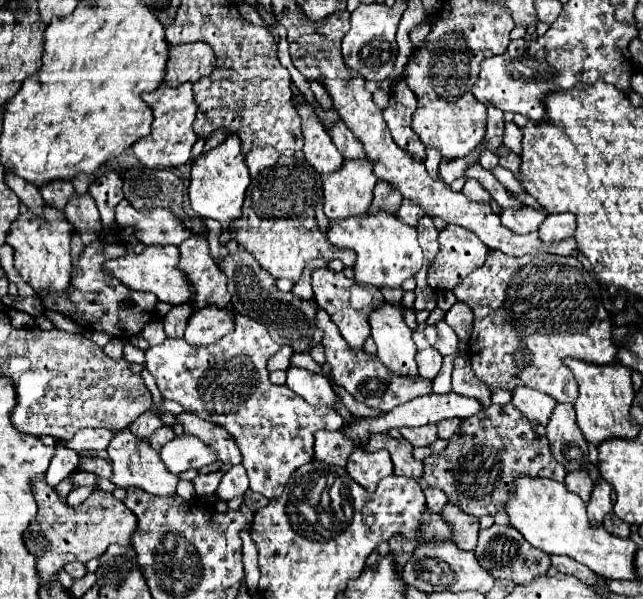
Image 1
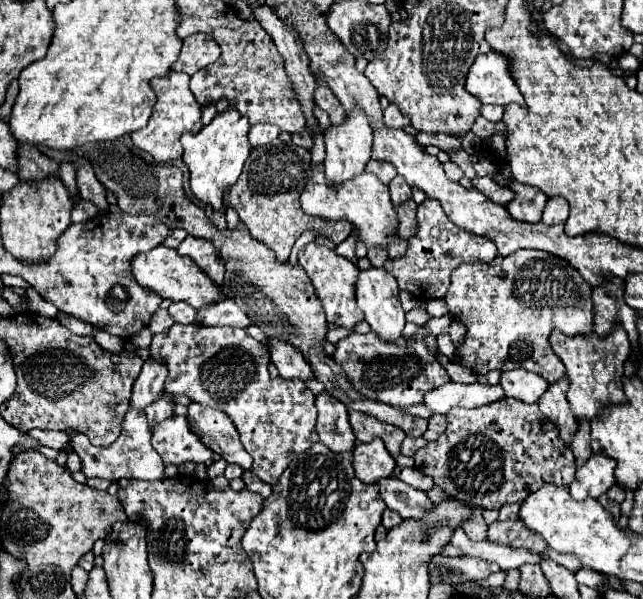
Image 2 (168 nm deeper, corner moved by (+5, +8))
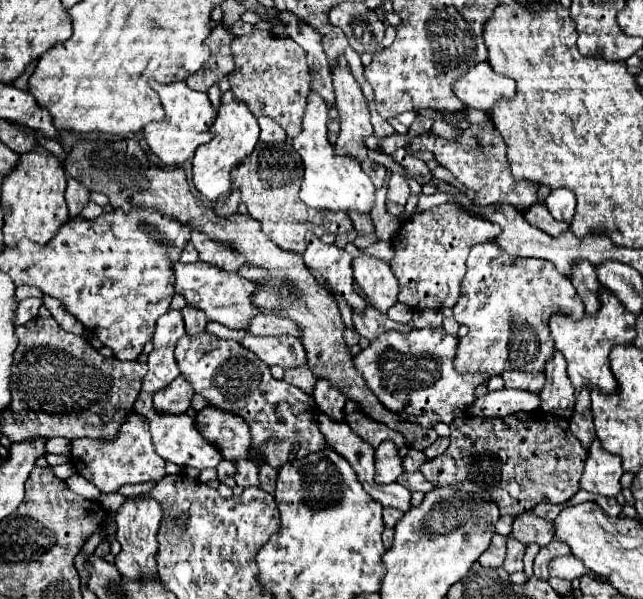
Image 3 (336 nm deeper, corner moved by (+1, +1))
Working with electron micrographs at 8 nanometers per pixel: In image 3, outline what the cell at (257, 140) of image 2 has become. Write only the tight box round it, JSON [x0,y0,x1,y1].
[258,117,286,143]

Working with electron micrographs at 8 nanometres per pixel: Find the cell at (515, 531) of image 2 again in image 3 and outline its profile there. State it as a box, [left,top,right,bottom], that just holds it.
[510,513,554,547]

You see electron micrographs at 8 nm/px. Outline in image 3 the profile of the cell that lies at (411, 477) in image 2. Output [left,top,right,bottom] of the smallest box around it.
[396,471,434,493]

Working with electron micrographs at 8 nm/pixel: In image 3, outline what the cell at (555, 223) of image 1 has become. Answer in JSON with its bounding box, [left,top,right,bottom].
[544,189,576,223]

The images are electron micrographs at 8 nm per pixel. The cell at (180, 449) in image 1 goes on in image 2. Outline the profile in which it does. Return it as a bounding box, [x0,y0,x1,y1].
[152,416,214,464]

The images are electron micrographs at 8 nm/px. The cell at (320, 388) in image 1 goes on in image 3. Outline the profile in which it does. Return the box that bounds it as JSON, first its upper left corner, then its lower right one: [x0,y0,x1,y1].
[240,335,306,369]

